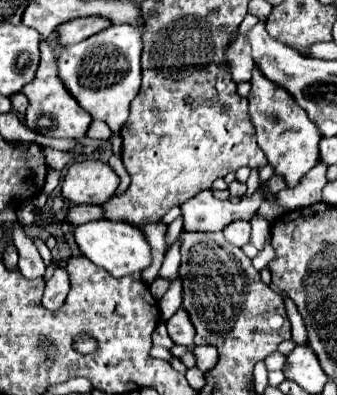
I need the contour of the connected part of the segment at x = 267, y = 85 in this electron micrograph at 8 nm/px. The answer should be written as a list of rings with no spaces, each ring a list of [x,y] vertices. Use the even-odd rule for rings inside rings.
[[[257,68],[253,70],[251,78],[251,92],[249,92],[249,114],[257,128],[257,142],[259,148],[265,152],[267,162],[273,166],[275,176],[281,176],[287,188],[295,188],[299,180],[321,162],[319,156],[319,140],[321,132],[309,122],[307,114],[299,110],[297,102],[289,98],[287,90],[277,88],[275,82],[269,82]],[[273,118],[281,118],[281,122],[273,122]]]

